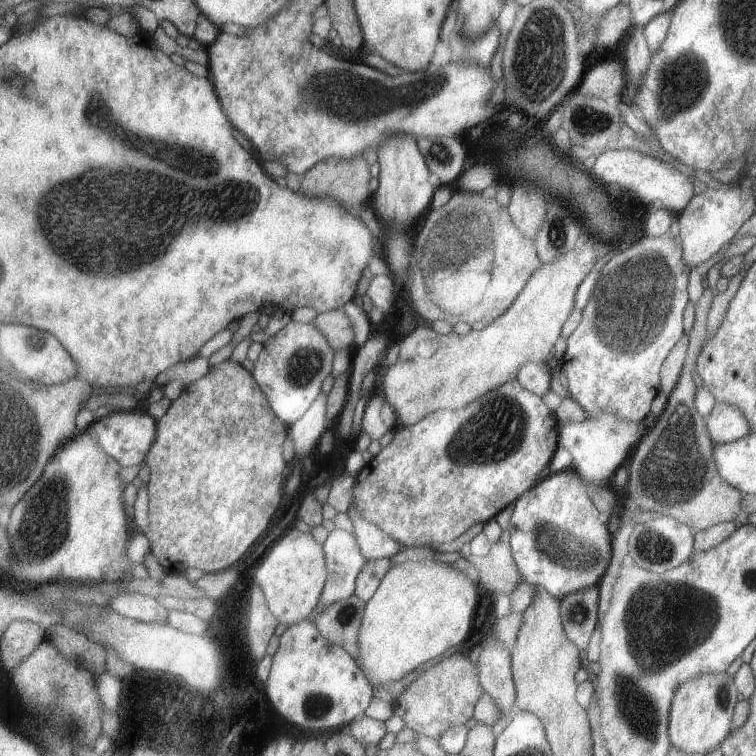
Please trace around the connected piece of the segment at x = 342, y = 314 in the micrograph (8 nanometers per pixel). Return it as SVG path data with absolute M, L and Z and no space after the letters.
M344 309L321 314L314 321L318 324L318 328L326 334L334 350L348 350L352 344L356 344L356 332Z

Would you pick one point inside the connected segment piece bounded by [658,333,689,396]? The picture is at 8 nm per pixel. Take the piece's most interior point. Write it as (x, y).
(671, 370)

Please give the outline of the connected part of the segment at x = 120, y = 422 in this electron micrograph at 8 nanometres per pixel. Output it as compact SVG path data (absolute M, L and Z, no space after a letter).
M136 410L136 412L102 412L99 419L90 428L94 438L100 440L104 450L122 464L128 467L144 463L147 454L156 442L159 420L150 412Z

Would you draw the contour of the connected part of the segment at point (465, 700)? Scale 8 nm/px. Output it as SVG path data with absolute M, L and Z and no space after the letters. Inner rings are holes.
M462 650L452 651L412 682L400 699L398 714L407 720L408 728L416 734L436 740L454 726L473 724L478 704L486 694L480 673L479 664L470 660L469 655L466 656Z

